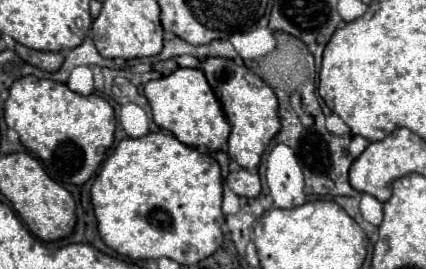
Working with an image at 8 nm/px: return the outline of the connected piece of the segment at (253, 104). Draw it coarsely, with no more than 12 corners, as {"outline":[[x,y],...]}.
{"outline":[[232,59],[204,73],[232,127],[228,155],[256,169],[280,131],[274,91]]}

